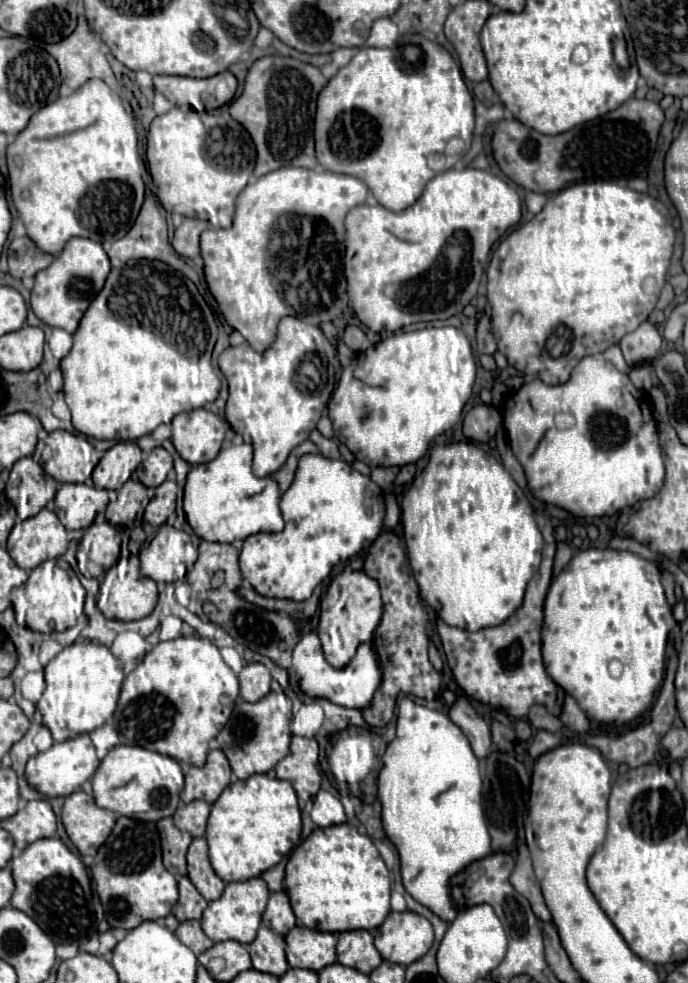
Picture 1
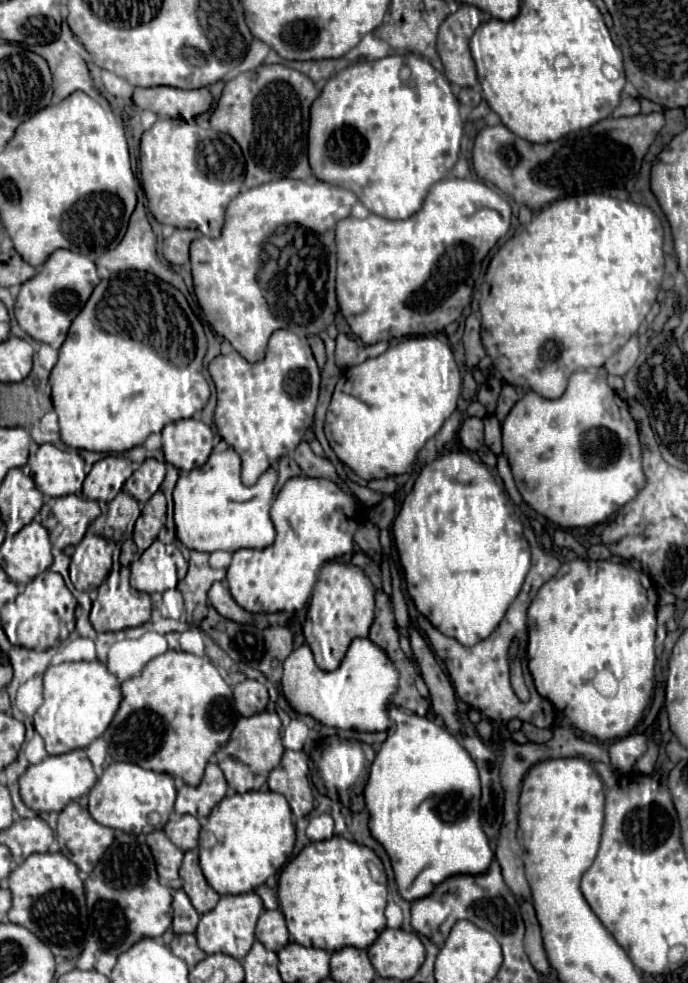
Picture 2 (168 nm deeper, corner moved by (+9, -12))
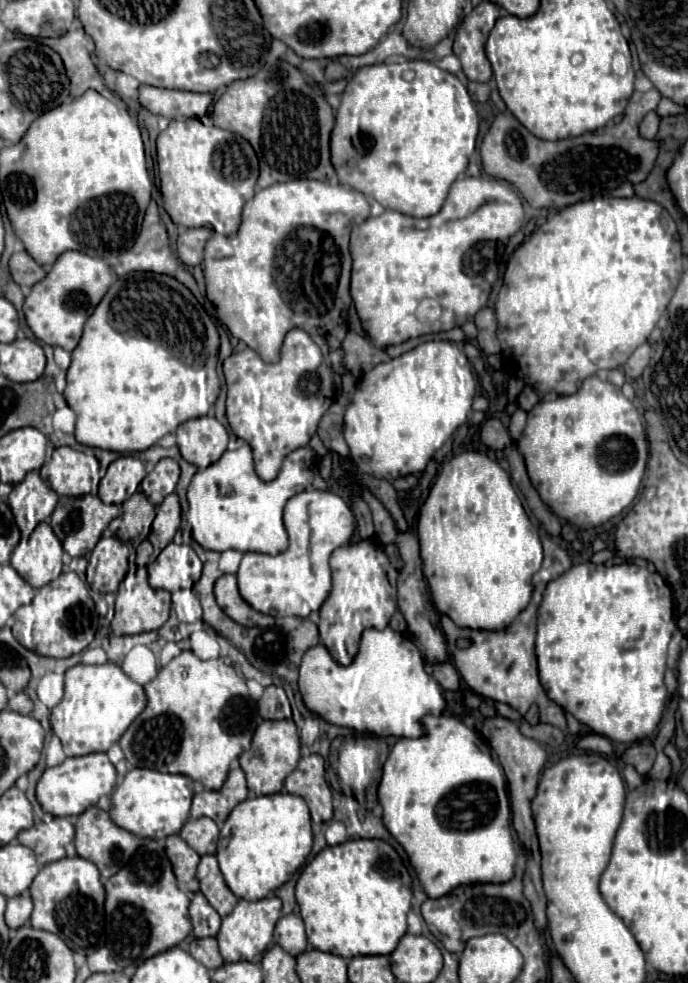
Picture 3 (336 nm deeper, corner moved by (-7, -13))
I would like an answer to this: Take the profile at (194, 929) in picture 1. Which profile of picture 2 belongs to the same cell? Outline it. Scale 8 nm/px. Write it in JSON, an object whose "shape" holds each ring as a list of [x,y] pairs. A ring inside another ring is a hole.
{"shape":[[[176,935],[170,943],[170,949],[176,957],[184,959],[190,967],[194,967],[198,961],[202,961],[206,957],[206,953],[196,945],[194,935]]]}

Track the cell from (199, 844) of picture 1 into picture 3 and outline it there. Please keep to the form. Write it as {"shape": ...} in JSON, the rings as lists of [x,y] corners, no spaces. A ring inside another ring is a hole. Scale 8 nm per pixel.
{"shape":[[[202,856],[198,864],[198,882],[200,882],[200,892],[216,908],[216,912],[220,916],[228,916],[236,906],[238,898],[226,886],[216,856]]]}

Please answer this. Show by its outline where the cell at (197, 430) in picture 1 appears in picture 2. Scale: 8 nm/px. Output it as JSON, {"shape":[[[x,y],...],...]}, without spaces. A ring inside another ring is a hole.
{"shape":[[[180,419],[162,429],[162,451],[168,463],[180,471],[192,471],[210,457],[212,429],[198,419]]]}

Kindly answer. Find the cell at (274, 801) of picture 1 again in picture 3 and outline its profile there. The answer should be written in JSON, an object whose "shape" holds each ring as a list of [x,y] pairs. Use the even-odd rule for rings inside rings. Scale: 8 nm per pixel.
{"shape":[[[288,792],[246,798],[230,812],[220,836],[228,838],[228,846],[220,846],[216,852],[228,888],[238,898],[260,900],[286,884],[306,864],[312,850],[310,812],[300,796]]]}

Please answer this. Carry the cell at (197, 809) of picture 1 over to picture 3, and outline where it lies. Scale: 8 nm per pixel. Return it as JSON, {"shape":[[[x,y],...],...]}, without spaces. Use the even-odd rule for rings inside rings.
{"shape":[[[210,818],[188,820],[180,830],[180,836],[192,846],[200,856],[214,854],[218,848],[218,826]]]}

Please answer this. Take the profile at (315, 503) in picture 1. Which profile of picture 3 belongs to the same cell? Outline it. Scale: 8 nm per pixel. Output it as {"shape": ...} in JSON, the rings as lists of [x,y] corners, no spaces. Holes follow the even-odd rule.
{"shape":[[[310,488],[288,500],[284,522],[290,538],[288,550],[276,556],[246,552],[236,572],[238,590],[240,596],[262,614],[270,614],[274,618],[306,618],[310,612],[316,612],[330,594],[332,578],[328,558],[334,548],[350,542],[354,534],[354,514],[342,496]]]}

